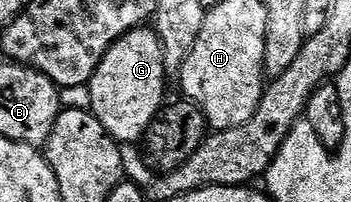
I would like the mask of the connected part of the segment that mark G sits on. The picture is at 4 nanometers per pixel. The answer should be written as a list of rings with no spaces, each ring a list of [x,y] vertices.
[[[154,27],[134,28],[107,51],[105,58],[101,58],[89,85],[90,111],[120,145],[127,146],[130,140],[142,141],[147,128],[164,107],[167,79],[169,73],[165,66],[165,54]]]

